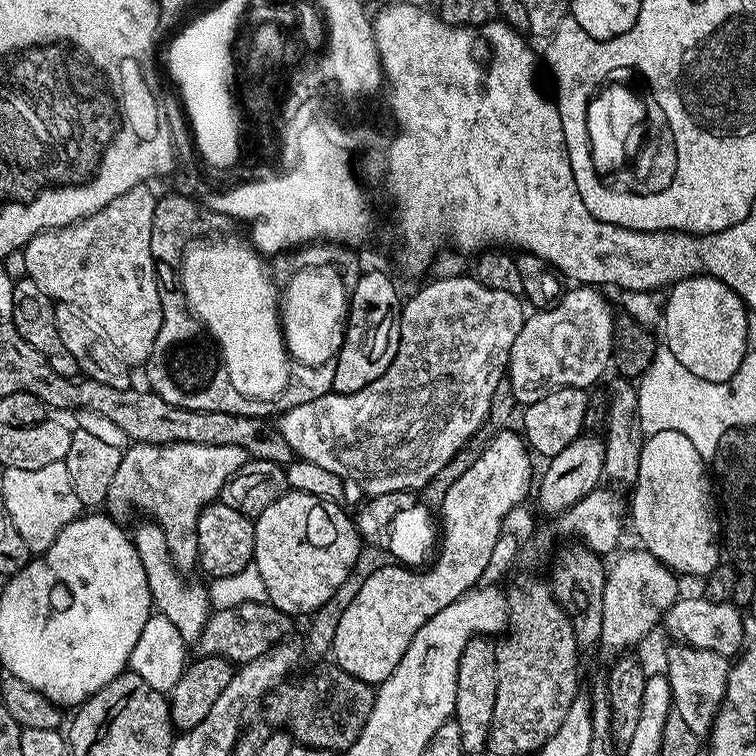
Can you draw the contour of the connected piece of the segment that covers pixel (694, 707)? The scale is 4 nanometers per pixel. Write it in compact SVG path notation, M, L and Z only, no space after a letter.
M674 644L666 654L664 674L671 686L673 709L684 719L692 733L707 737L711 733L717 712L725 698L731 672L731 659L714 650L691 648L688 645Z

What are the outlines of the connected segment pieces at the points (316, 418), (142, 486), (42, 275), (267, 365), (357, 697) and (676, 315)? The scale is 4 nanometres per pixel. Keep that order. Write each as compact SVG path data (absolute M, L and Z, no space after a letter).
M472 274L435 279L403 301L398 354L394 354L394 362L390 362L382 378L374 378L362 390L350 394L330 391L322 398L314 398L314 402L302 402L279 413L280 436L299 459L314 462L314 466L322 466L322 470L337 476L344 484L345 501L360 502L390 491L424 489L484 425L490 398L498 382L505 379L514 338L518 338L526 319L521 297L490 290Z
M178 442L177 444L138 444L123 449L118 471L114 474L114 482L110 482L107 507L112 507L113 513L124 512L133 504L145 512L145 517L151 518L160 525L160 529L166 534L166 542L172 551L172 560L181 570L195 569L199 558L198 546L198 520L205 505L213 503L219 497L220 491L226 486L230 477L247 464L250 457L242 446L202 446L190 442Z
M134 187L85 220L67 224L65 228L40 232L23 247L27 279L34 281L38 290L42 290L42 294L49 296L56 304L69 304L82 310L86 319L108 339L116 355L129 366L147 365L154 350L154 338L158 338L158 330L162 326L162 284L156 281L158 265L150 254L150 226L157 197L152 196L148 188L151 187Z
M236 236L199 240L189 243L178 265L178 284L187 307L212 337L228 367L234 390L247 400L275 401L284 395L290 367L281 331L277 285L251 243L243 244Z
M335 666L316 668L305 680L292 682L283 683L271 693L268 716L276 726L287 730L293 741L306 746L318 746L338 754L354 746L358 734L362 734L362 726L366 726L366 718L370 718L373 685Z
M686 276L683 280L677 280L671 285L667 293L668 305L662 308L662 324L664 320L663 343L672 351L674 358L686 366L698 378L706 382L726 382L734 378L738 366L742 366L745 356L750 349L748 347L748 318L749 311L744 307L744 300L730 286L723 284L713 276Z

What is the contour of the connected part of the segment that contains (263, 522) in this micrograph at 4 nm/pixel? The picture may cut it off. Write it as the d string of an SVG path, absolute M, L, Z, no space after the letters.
M291 490L278 497L262 514L255 517L256 554L254 565L262 576L268 591L267 603L273 604L278 610L287 612L293 618L307 617L317 612L346 582L346 574L354 566L362 547L360 535L353 523L353 517L344 513L345 509L339 504L314 498L314 494L293 492Z

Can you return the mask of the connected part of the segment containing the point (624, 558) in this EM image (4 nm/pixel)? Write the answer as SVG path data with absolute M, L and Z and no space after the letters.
M637 550L637 552L621 551L613 564L606 572L606 590L602 594L602 634L600 644L608 647L612 654L620 654L625 650L632 650L639 640L644 640L656 628L656 623L663 621L667 617L668 611L676 605L676 601L681 599L680 584L677 573L671 568L667 568L654 554Z

